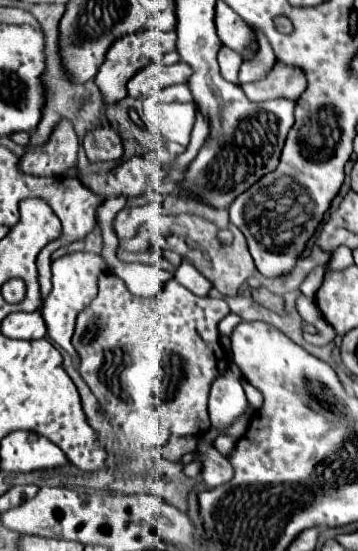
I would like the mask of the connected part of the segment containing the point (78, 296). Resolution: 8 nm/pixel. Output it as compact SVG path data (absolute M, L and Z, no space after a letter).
M71 253L65 255L57 261L51 263L53 269L53 277L51 277L51 291L43 303L41 309L41 317L47 323L47 335L51 341L59 343L73 359L73 365L79 365L79 355L75 351L75 347L71 345L71 337L73 337L73 329L75 329L75 319L77 315L95 299L97 295L97 275L101 271L107 271L107 263L103 257L91 255L91 253Z

